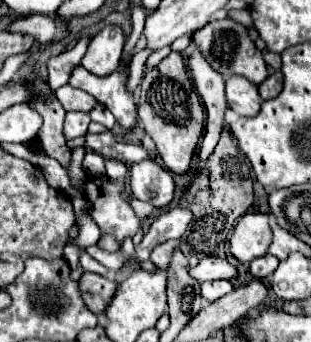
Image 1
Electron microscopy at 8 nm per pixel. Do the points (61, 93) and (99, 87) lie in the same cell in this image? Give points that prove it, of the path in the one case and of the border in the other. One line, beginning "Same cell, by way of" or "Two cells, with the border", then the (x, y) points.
Two cells, with the border (69, 83), (70, 86), (83, 90), (84, 92), (87, 92), (88, 94), (94, 96), (94, 98), (97, 100), (97, 103)

